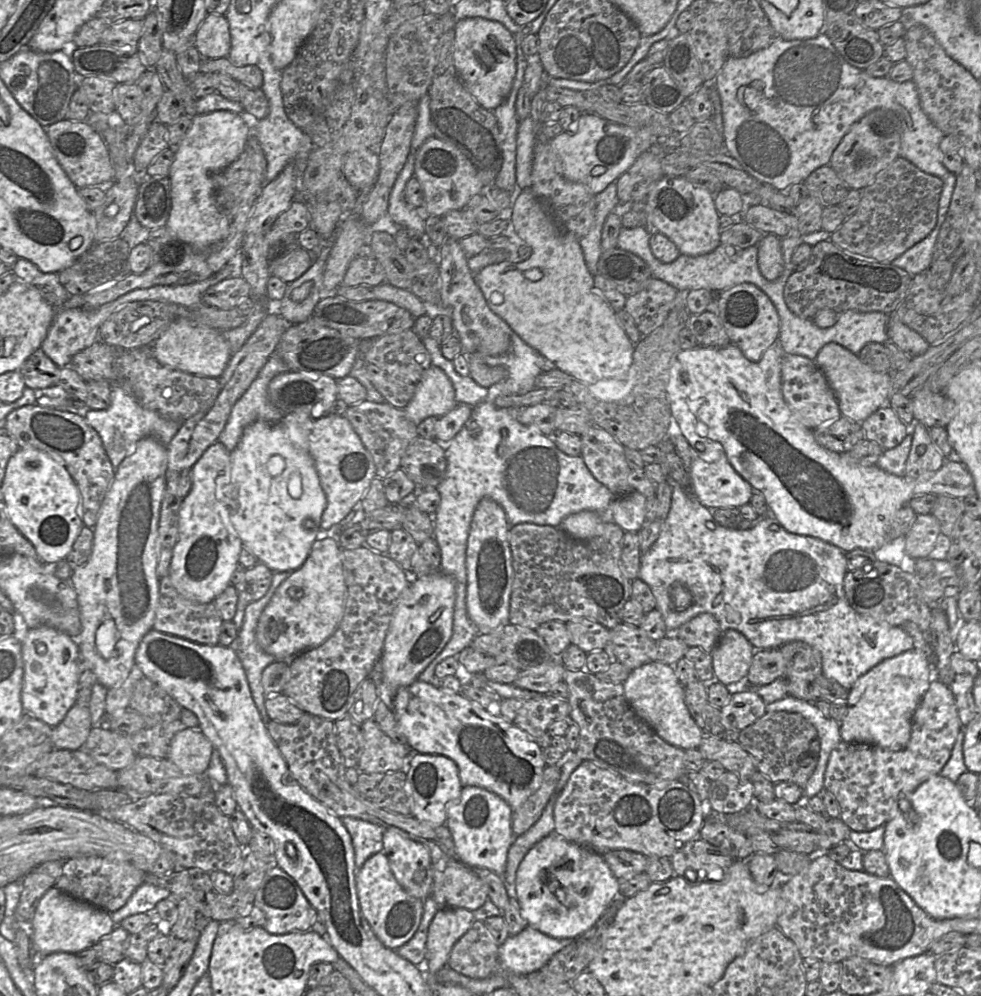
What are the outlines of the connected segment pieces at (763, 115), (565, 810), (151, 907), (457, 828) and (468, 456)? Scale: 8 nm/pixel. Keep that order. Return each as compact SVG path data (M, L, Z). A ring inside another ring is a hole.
M825 32L803 40L784 40L780 37L767 47L744 58L729 57L715 78L722 108L723 136L727 153L755 179L769 184L780 192L794 184L803 183L816 169L829 165L832 154L851 126L877 108L895 112L901 120L899 155L923 172L943 182L939 197L937 222L931 233L913 245L892 263L911 276L929 269L940 229L945 221L956 183L956 175L942 163L940 143L944 136L922 110L917 87L913 80L895 82L888 77L873 77L865 70L847 63Z
M583 761L570 775L560 792L553 810L554 833L557 836L598 854L613 850L630 850L647 858L668 857L699 836L709 811L697 793L687 784L674 780L648 785L631 782L617 773Z
M142 884L138 887L127 903L119 910L110 913L113 924L119 926L125 918L136 914L153 914L158 902L167 899L171 893L164 888Z
M477 786L463 787L461 796L457 801L457 803L453 803L448 807L445 825L452 835L455 850L460 861L470 867L489 869L503 880L508 851L514 837L516 837L512 832L513 811L511 807L498 795Z
M490 399L485 400L472 407L471 420L478 424L476 433L471 433L465 425L452 440L444 444L447 469L444 479L438 486L440 504L434 518L434 537L441 550L441 571L454 579L456 597L452 636L443 650L418 677L419 680L431 684L438 684L435 677L436 666L448 657L457 657L479 634L478 627L468 616L466 608L467 540L473 513L479 501L488 497L497 502L504 509L507 521L512 527L521 523L559 527L565 517L580 511L587 510L606 515L614 499L611 491L595 479L581 455L566 455L557 447L552 436L546 436L538 429L520 423L510 408L499 408ZM502 441L506 441L507 452L499 456L497 448Z

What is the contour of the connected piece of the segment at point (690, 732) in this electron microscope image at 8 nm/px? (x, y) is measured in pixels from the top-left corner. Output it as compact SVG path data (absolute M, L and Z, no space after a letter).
M659 661L646 663L631 671L623 687L625 697L637 716L664 741L684 751L699 747L705 734L685 704L684 687L676 676L674 666Z

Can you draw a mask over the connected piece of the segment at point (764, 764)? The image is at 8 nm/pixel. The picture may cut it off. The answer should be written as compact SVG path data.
M786 711L769 712L739 733L738 742L753 758L757 770L772 783L792 782L805 788L820 755L816 728L801 714Z

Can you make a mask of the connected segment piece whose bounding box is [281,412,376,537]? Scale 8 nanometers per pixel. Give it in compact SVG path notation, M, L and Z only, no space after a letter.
M293 412L284 414L281 422L287 428L289 439L307 450L314 460L321 487L327 498L320 529L324 531L322 535L325 533L330 534L329 537L335 537L337 532L343 530L340 529L342 520L354 505L361 501L371 481L376 477L373 458L345 416L328 414L313 419L306 412Z

